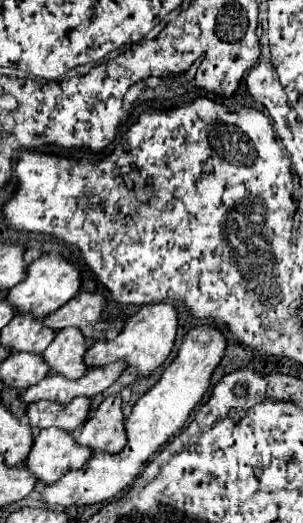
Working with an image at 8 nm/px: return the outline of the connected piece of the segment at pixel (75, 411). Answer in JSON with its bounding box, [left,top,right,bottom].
[27,398,89,432]

